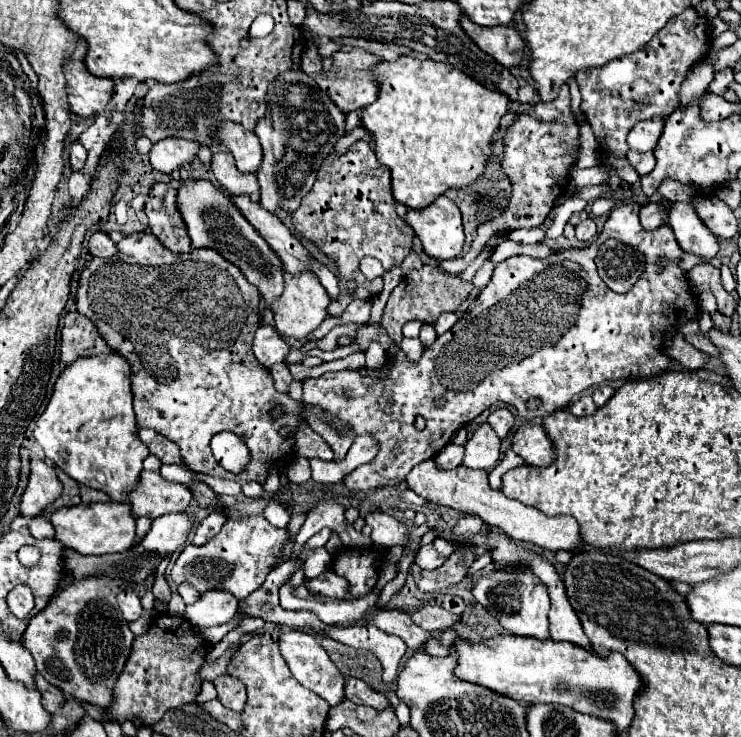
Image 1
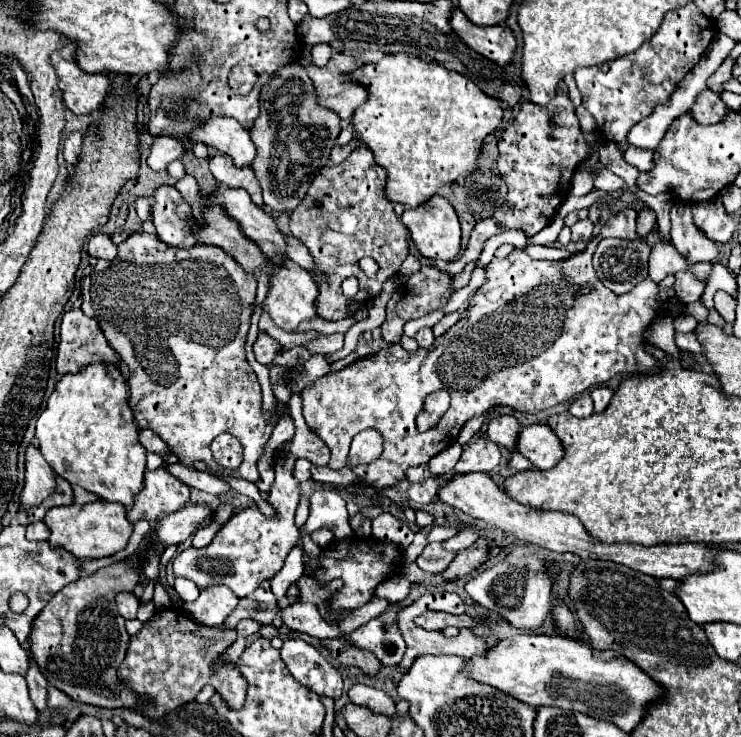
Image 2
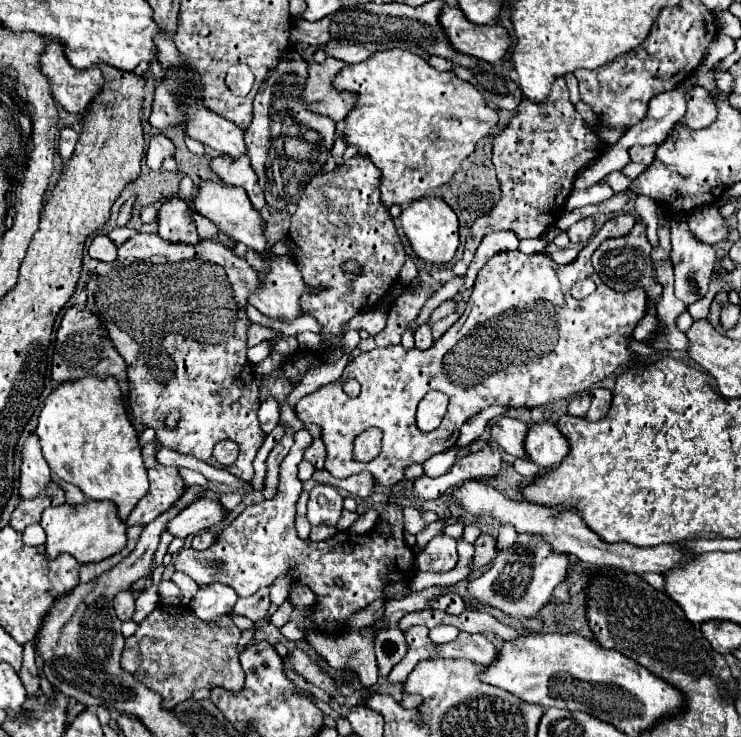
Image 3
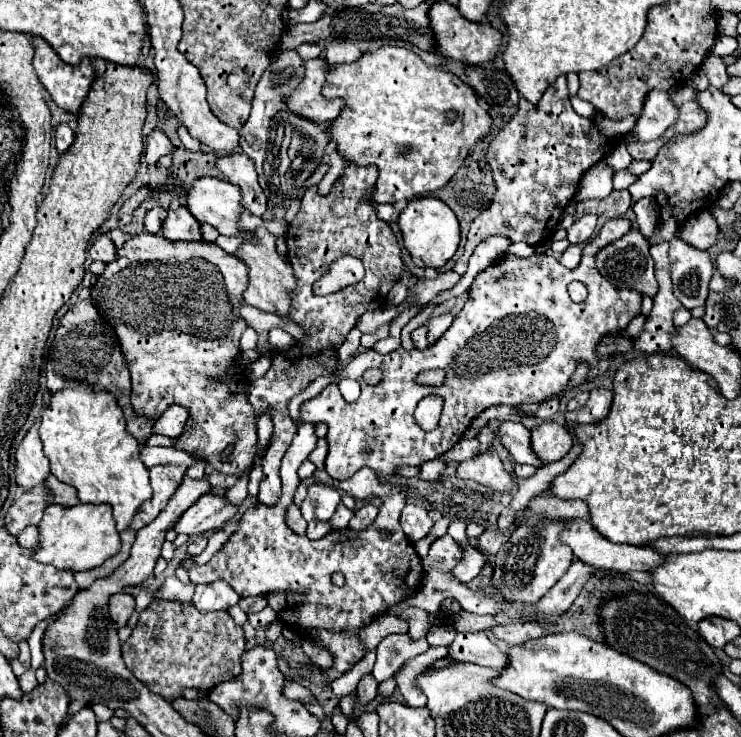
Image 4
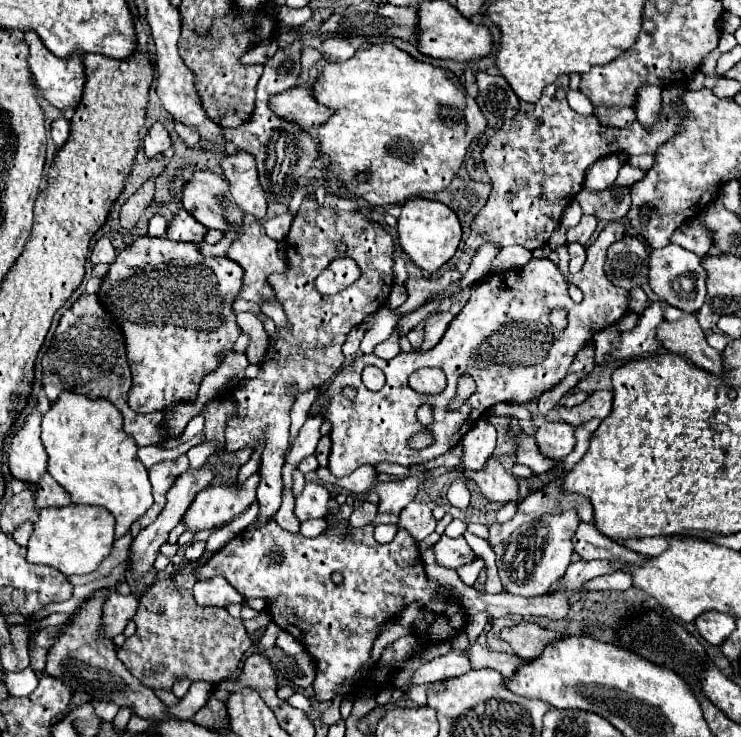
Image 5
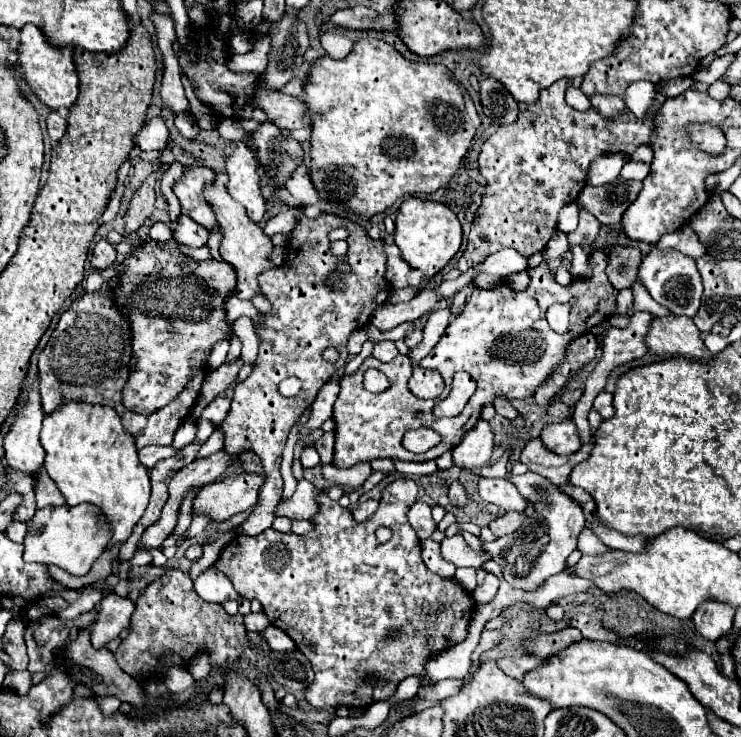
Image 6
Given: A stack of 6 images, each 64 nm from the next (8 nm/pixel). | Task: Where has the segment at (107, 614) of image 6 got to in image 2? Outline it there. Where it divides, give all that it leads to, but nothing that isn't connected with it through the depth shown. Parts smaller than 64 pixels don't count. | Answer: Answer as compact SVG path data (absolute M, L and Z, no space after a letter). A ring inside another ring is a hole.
M120 592L116 596L116 604L118 604L118 612L128 620L128 618L136 618L136 612L140 608L140 600L132 594L132 592Z

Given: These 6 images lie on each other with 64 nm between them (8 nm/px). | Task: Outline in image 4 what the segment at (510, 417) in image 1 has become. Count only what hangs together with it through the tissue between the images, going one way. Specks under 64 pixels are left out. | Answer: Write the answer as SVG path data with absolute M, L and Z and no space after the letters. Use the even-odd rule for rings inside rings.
M502 422L496 436L500 438L502 446L512 454L514 462L542 466L542 462L536 458L536 454L530 448L530 434L528 428L522 422Z

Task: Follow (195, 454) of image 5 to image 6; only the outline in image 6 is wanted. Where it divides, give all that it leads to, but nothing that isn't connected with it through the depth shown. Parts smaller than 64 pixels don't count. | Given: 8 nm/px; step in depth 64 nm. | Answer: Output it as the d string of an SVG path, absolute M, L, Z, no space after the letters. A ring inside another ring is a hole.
M218 430L218 432L214 432L214 434L200 446L200 450L198 450L198 454L196 454L196 460L220 452L222 446L224 446L224 434L222 434L222 430ZM214 436L218 436L218 438L214 438Z

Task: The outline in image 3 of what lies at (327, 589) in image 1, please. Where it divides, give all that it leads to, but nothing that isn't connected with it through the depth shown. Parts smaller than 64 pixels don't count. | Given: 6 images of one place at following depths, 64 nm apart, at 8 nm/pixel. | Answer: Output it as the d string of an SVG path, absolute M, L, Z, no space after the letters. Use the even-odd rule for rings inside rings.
M292 584L290 590L290 600L294 606L314 606L316 604L316 594L306 586L306 584Z

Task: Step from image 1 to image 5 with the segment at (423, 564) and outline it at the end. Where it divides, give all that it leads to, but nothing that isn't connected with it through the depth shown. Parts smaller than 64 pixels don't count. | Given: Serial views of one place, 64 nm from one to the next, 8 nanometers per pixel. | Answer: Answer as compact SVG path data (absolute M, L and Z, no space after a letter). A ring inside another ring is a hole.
M442 534L442 538L434 544L434 558L440 566L446 568L458 568L462 564L468 564L474 558L472 548L466 544L466 540L460 538L448 538Z

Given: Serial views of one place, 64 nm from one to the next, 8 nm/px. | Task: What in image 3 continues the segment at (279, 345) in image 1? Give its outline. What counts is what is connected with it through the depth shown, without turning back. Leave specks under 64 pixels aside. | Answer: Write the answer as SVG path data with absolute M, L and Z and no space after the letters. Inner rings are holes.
M264 340L264 342L248 348L248 360L250 360L252 364L258 364L258 362L266 360L266 358L270 356L270 352L272 352L272 342L270 342L270 340Z

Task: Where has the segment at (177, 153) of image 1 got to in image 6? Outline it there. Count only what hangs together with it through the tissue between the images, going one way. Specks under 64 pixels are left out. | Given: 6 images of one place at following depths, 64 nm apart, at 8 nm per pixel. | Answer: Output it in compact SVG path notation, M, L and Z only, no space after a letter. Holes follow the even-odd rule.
M152 118L150 122L146 122L144 128L136 134L136 144L144 152L162 152L168 146L168 128L162 118Z

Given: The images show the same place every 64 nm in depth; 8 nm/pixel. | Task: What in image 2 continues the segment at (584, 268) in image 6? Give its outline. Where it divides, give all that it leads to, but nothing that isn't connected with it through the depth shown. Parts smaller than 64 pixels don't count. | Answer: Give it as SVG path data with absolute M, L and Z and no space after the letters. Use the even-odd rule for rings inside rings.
M528 246L526 254L530 258L540 258L540 260L562 260L570 256L566 248L554 248L554 246Z

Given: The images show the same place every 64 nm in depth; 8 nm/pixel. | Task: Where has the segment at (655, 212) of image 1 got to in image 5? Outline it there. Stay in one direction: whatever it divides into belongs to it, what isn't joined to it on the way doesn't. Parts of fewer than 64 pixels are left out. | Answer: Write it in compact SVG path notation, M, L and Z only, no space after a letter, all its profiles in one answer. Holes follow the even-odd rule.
M624 236L606 252L604 272L608 280L624 290L648 286L648 248L638 236Z

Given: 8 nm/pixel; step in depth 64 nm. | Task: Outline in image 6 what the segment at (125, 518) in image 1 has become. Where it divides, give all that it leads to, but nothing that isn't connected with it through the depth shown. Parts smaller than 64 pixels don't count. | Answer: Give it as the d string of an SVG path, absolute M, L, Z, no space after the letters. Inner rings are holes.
M92 504L42 508L28 520L28 534L24 540L24 562L54 564L74 576L86 576L92 564L104 554L110 542L110 524L104 514Z

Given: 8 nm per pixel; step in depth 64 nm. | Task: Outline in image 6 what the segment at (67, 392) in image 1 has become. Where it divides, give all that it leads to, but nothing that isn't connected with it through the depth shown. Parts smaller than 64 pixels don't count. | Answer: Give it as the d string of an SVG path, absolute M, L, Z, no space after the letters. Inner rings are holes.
M70 400L56 412L44 416L40 440L46 450L44 468L66 502L88 502L98 506L112 524L112 540L108 546L126 542L134 524L150 504L150 478L148 468L138 460L132 436L122 428L118 412L100 404L94 406Z

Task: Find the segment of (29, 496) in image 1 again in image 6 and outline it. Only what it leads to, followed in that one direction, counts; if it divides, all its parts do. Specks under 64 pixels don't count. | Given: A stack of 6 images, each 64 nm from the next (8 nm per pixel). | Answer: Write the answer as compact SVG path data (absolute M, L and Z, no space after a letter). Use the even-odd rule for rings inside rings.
M38 388L28 390L28 400L20 414L16 416L10 432L4 438L4 450L6 450L6 462L8 466L28 472L30 476L36 476L42 470L44 464L44 448L40 444L40 428L42 428L42 404Z

